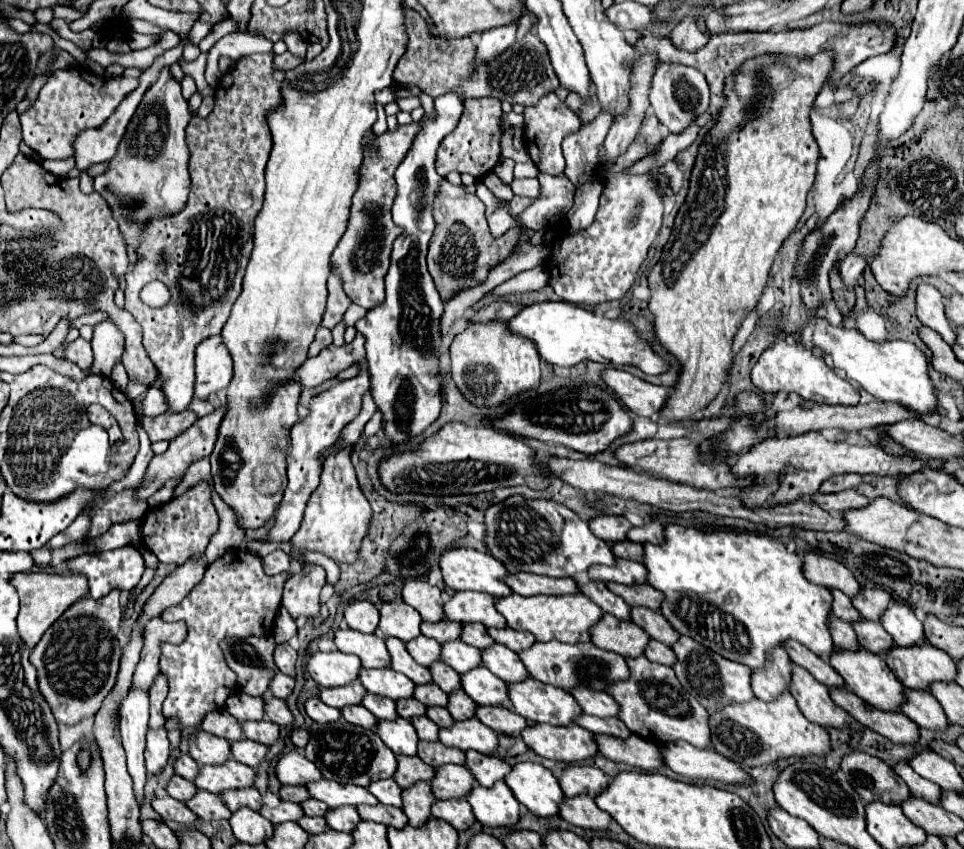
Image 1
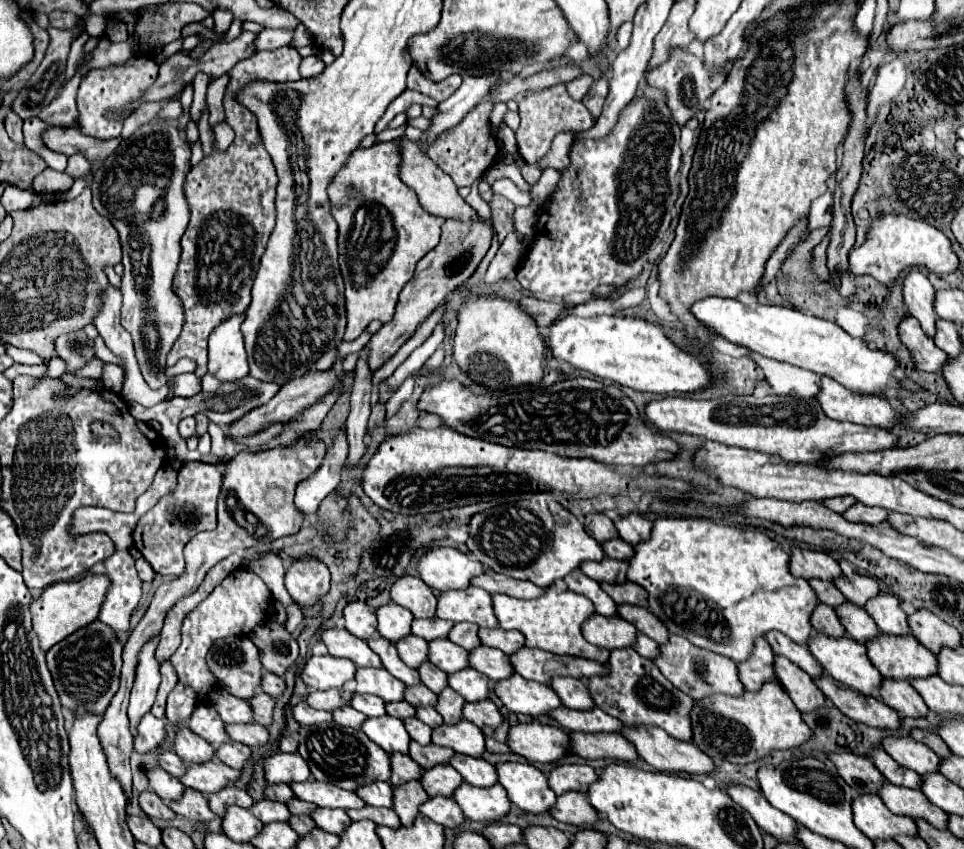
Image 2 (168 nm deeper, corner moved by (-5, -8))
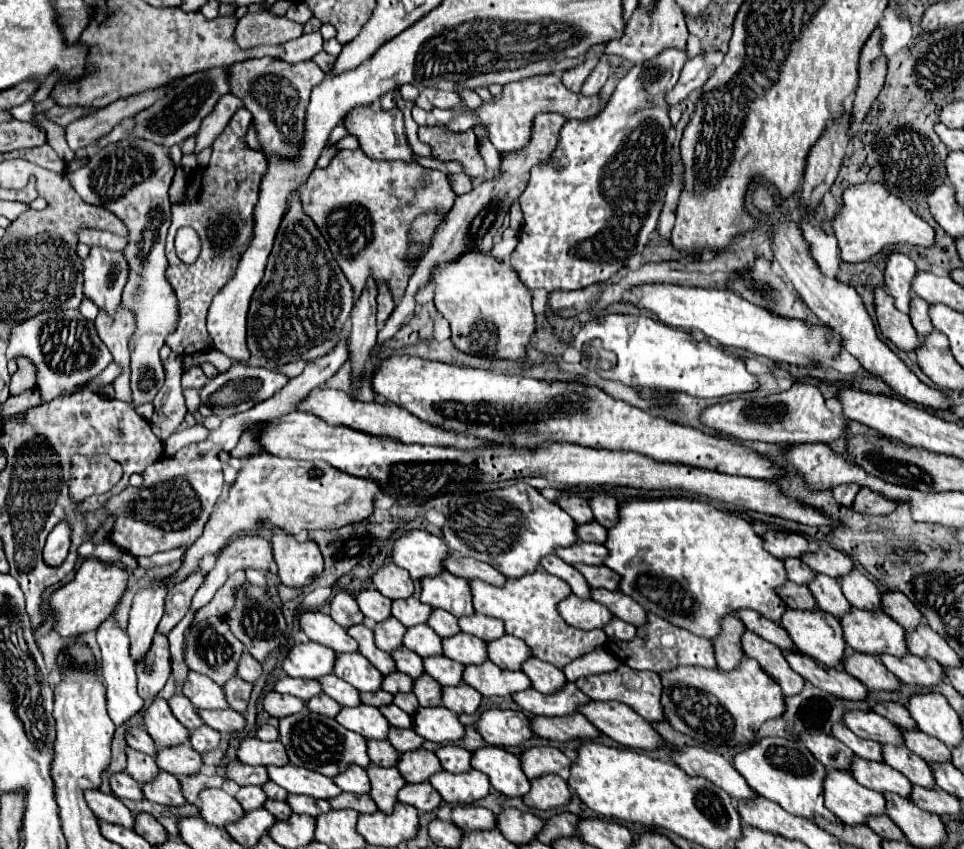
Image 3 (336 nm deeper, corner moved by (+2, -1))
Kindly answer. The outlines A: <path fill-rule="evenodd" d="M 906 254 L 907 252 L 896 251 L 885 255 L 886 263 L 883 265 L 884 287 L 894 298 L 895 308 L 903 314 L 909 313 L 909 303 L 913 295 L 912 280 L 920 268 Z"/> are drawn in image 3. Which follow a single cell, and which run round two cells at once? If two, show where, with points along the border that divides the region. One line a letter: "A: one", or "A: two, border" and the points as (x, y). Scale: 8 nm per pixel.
A: one

